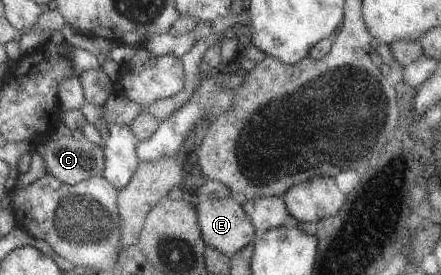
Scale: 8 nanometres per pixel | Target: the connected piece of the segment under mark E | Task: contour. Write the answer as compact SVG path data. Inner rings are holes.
M230 196L198 199L194 210L206 246L231 256L252 243L254 228L236 199Z

